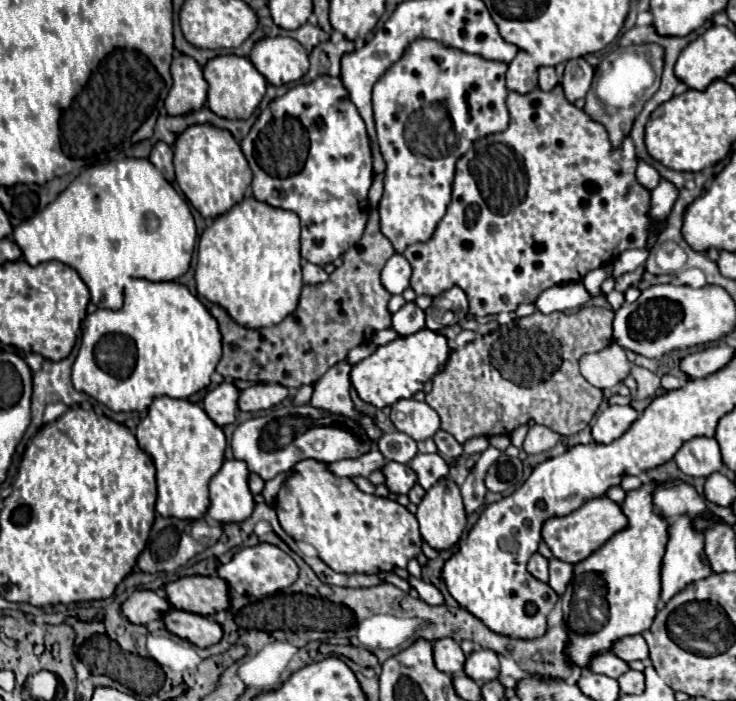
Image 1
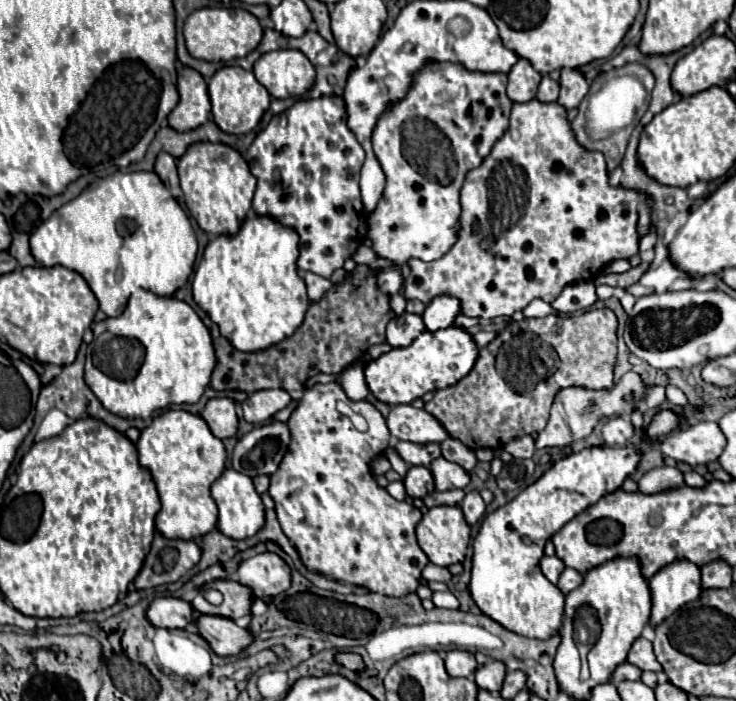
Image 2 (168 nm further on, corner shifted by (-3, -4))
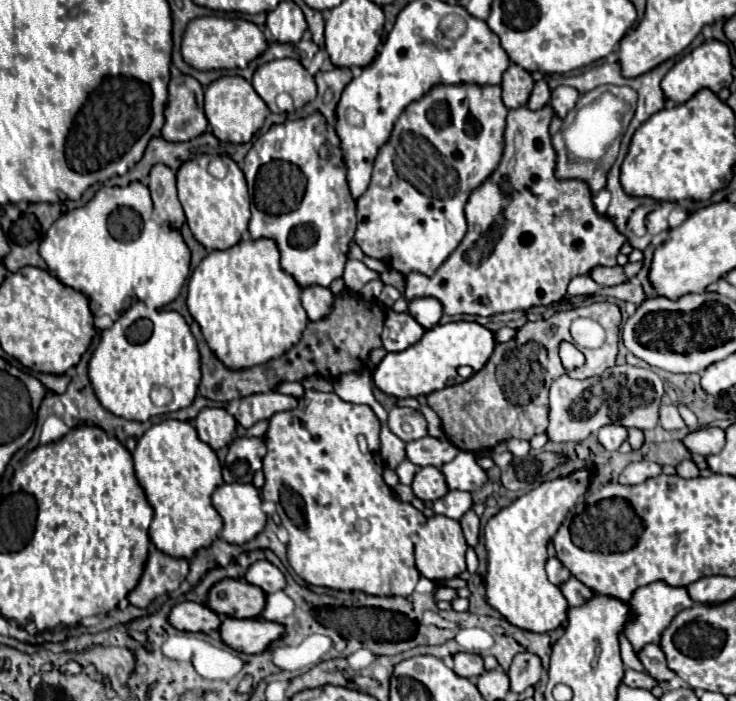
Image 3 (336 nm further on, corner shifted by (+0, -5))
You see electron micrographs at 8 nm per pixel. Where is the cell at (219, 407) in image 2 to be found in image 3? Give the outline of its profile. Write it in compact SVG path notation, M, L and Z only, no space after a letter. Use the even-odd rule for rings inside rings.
M202 408L200 414L194 418L194 426L200 440L206 442L210 448L218 450L230 444L236 420L224 408Z

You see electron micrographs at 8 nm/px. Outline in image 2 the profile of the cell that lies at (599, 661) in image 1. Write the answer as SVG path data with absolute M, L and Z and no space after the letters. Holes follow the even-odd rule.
M621 663L617 669L615 669L615 673L613 673L613 681L615 683L619 683L619 681L625 681L625 679L629 679L629 681L639 681L641 679L641 669L639 667L635 667L635 665L631 665L631 663Z

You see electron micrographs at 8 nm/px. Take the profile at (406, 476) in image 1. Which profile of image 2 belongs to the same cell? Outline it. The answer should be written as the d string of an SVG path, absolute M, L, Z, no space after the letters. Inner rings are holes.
M409 467L407 477L403 479L407 495L417 499L435 491L435 479L427 467Z

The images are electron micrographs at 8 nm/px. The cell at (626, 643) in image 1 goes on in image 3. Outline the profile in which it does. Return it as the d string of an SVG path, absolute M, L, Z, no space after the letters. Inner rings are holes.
M646 644L642 650L636 652L638 660L644 664L648 674L656 680L672 680L676 674L664 664L664 654L660 652L658 644Z

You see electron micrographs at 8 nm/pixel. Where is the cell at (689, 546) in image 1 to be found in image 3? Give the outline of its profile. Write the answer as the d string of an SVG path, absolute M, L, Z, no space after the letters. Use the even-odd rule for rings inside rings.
M662 580L658 582L652 582L648 586L642 586L634 592L634 596L630 598L630 604L632 604L632 610L634 614L638 612L638 618L634 618L632 622L626 624L624 628L624 634L626 638L632 642L634 650L640 650L644 644L650 644L650 642L658 642L660 640L660 634L664 632L664 628L670 624L672 616L676 616L680 610L684 608L690 608L694 602L692 598L688 596L686 588L684 586L670 586Z

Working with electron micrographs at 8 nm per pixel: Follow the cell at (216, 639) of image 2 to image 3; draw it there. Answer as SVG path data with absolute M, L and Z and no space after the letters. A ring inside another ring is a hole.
M230 616L220 618L218 634L222 642L242 654L258 654L264 652L270 642L284 634L284 628L276 622L268 622L264 618L252 620L238 620Z

